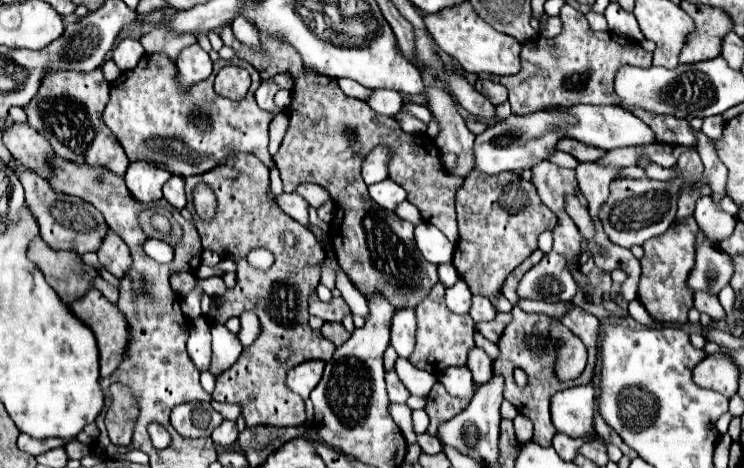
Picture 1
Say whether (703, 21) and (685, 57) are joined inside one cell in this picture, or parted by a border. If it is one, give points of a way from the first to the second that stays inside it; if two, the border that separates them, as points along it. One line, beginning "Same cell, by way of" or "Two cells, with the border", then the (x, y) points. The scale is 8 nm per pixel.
Same cell, by way of (697, 38)

